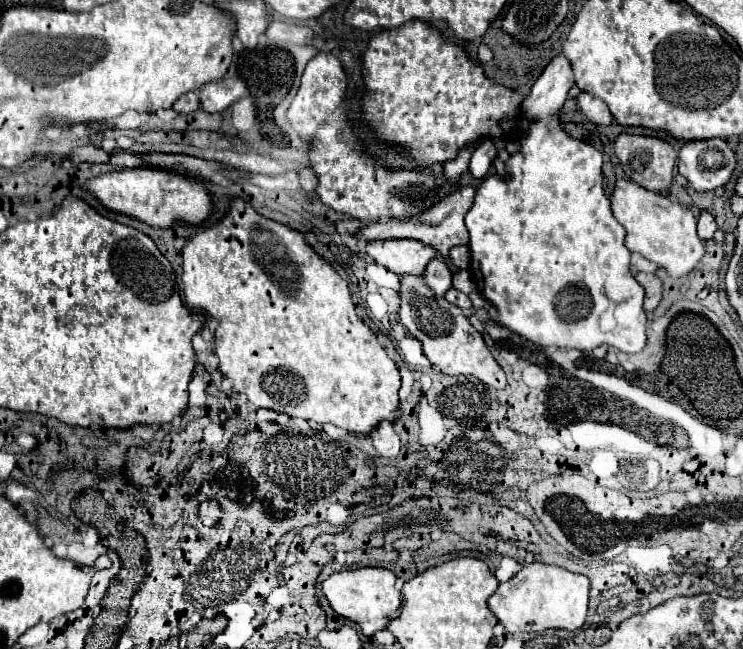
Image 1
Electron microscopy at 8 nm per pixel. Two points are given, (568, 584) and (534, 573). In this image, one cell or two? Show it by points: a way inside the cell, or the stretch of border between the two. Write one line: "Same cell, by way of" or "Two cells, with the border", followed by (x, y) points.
Same cell, by way of (538, 587)

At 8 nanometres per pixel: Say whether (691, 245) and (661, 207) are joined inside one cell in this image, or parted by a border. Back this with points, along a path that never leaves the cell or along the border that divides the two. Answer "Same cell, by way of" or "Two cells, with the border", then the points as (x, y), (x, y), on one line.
Same cell, by way of (673, 226)

